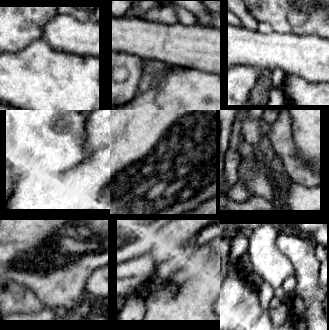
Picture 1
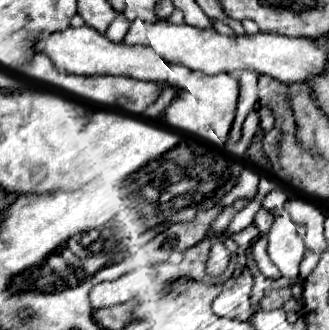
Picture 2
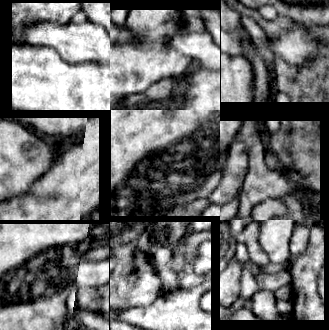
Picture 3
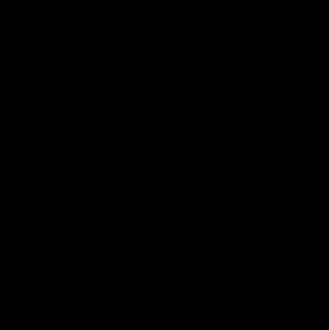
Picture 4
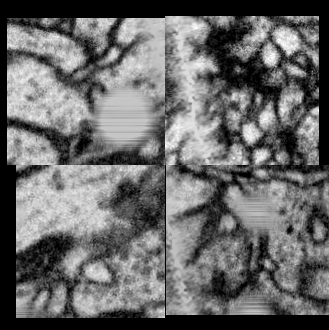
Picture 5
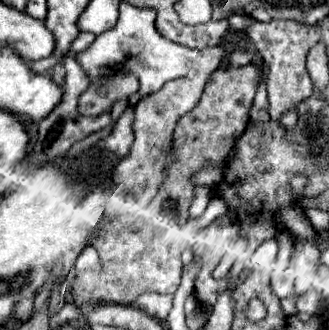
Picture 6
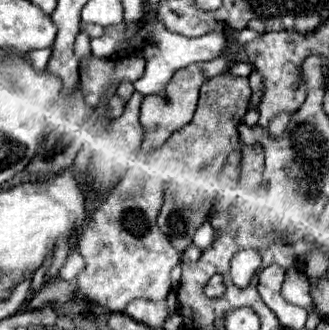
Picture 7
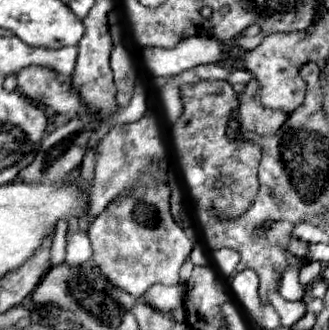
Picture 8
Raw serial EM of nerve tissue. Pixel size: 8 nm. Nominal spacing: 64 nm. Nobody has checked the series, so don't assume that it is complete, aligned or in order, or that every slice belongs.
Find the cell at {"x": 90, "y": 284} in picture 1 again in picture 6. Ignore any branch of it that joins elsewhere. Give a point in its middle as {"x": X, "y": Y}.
{"x": 88, "y": 258}

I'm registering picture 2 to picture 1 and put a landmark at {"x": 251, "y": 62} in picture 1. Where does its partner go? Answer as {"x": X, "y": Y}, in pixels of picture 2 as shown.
{"x": 234, "y": 63}

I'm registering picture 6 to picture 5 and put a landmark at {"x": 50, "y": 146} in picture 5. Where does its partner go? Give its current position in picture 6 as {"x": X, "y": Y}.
{"x": 26, "y": 129}

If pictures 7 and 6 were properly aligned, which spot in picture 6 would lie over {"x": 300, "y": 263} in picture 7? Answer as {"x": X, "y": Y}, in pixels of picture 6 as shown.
{"x": 293, "y": 243}

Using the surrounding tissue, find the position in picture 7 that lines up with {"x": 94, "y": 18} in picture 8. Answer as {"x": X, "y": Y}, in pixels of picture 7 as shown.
{"x": 60, "y": 23}

